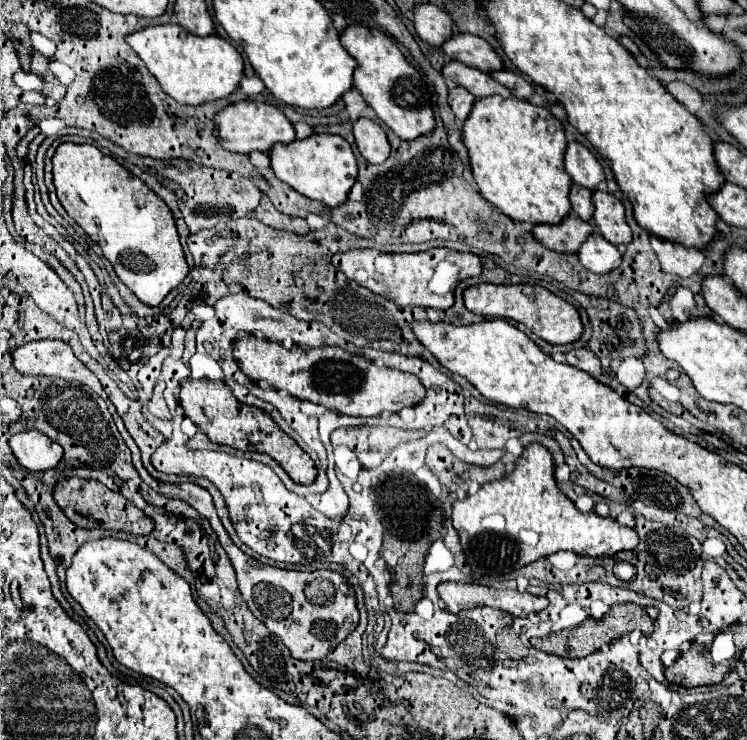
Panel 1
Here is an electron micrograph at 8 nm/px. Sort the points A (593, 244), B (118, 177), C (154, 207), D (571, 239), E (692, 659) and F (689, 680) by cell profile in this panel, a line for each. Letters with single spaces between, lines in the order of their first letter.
A
B C
D
E F

